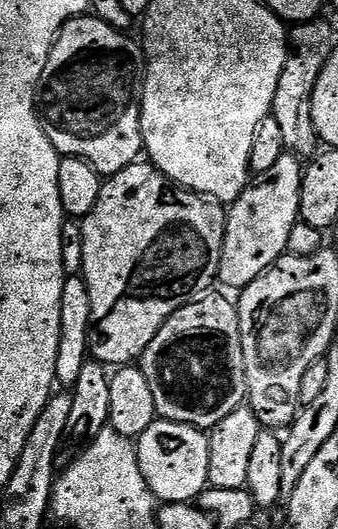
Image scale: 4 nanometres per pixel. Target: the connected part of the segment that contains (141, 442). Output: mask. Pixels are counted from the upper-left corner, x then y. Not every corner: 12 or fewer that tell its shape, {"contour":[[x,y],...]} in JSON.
{"contour":[[156,419],[137,437],[159,501],[197,501],[210,437]]}

